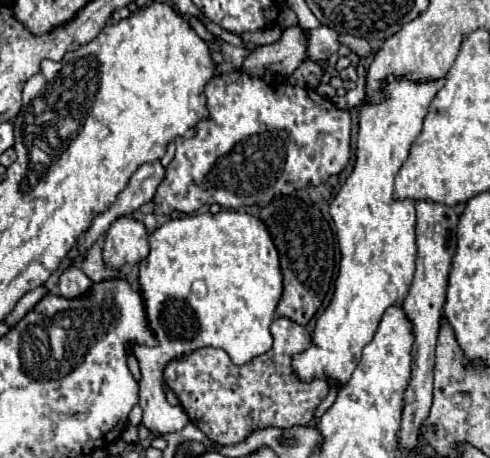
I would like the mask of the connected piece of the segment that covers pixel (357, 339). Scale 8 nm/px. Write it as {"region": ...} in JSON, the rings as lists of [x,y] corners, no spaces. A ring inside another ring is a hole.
{"region":[[[390,75],[390,77],[386,77],[386,81],[382,83],[382,89],[380,89],[382,99],[380,99],[380,103],[368,103],[368,97],[364,97],[364,103],[360,105],[360,123],[358,123],[360,129],[358,129],[356,165],[354,165],[352,173],[350,173],[350,177],[346,179],[346,183],[342,185],[342,189],[338,191],[338,195],[334,197],[334,201],[330,203],[330,215],[332,215],[332,219],[334,219],[334,223],[336,223],[336,229],[338,229],[338,245],[340,245],[340,253],[342,253],[340,273],[338,273],[338,279],[336,279],[336,291],[334,291],[334,297],[332,297],[330,305],[324,309],[322,315],[316,317],[316,329],[314,329],[314,335],[312,335],[312,347],[306,349],[304,353],[298,353],[298,355],[292,359],[292,367],[294,367],[294,371],[298,373],[298,377],[300,377],[302,381],[310,381],[310,379],[314,379],[314,377],[324,377],[324,375],[326,375],[326,377],[330,379],[330,383],[340,381],[340,383],[344,385],[344,383],[350,379],[350,375],[352,375],[352,371],[356,369],[356,365],[360,363],[360,355],[362,355],[364,345],[368,345],[368,343],[372,341],[372,337],[374,337],[374,333],[376,333],[376,329],[378,329],[378,323],[380,323],[384,311],[386,311],[390,305],[394,305],[394,303],[402,303],[404,297],[406,297],[406,291],[410,289],[410,279],[412,279],[412,275],[414,275],[414,255],[416,255],[416,235],[414,235],[416,211],[414,211],[414,201],[410,201],[410,199],[394,199],[394,177],[396,177],[396,173],[400,171],[402,163],[406,161],[406,157],[408,157],[408,153],[410,153],[412,141],[414,141],[414,139],[418,137],[418,133],[422,131],[422,123],[424,123],[424,117],[426,117],[426,113],[428,113],[430,101],[434,99],[434,95],[438,93],[438,89],[440,89],[444,83],[446,83],[446,77],[430,79],[430,81],[410,81],[410,79],[404,79],[404,77],[394,77],[394,75]]]}

